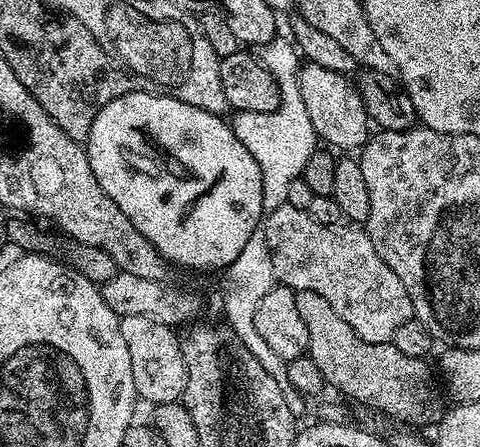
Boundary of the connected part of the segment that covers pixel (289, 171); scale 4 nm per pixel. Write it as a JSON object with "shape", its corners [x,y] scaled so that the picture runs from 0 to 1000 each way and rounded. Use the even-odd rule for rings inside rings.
{"shape":[[[573,85],[544,101],[542,132],[579,186],[588,226],[563,253],[498,251],[483,268],[488,298],[508,322],[508,331],[533,356],[544,380],[544,461],[548,481],[560,481],[596,454],[602,409],[621,403],[650,342],[660,338],[663,306],[642,246],[633,246],[633,219],[621,199],[625,119],[610,87]]]}

